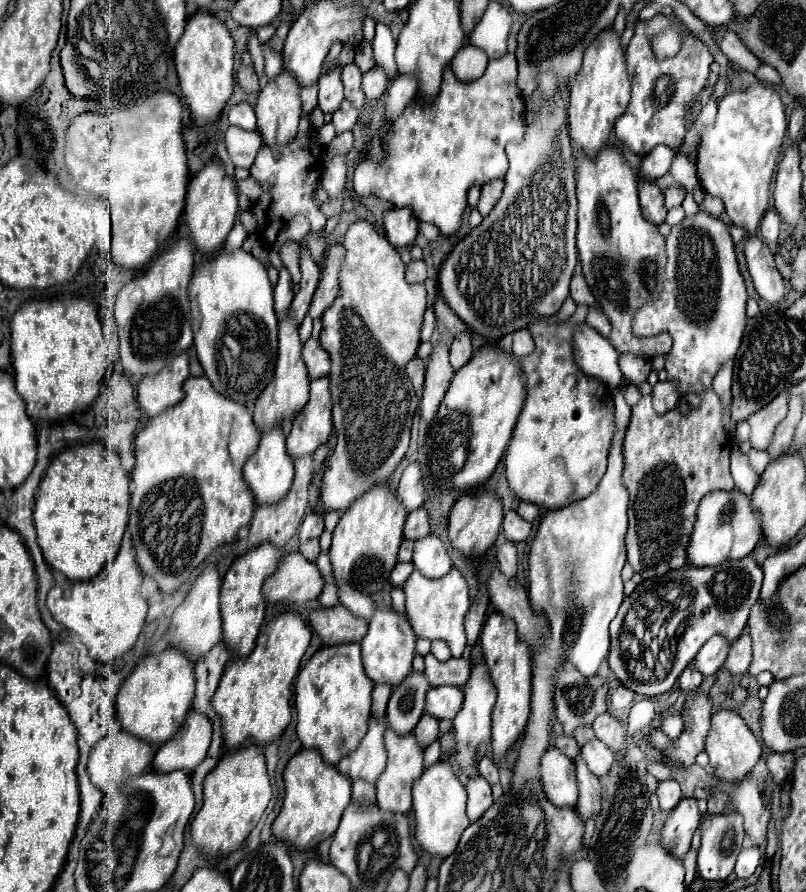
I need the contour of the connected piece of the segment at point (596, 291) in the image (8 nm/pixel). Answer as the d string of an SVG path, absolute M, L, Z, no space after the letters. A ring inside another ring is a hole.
M612 146L602 148L598 158L588 158L584 152L580 152L576 156L576 198L578 258L592 294L612 324L610 342L618 352L630 352L644 360L658 354L668 354L672 346L668 334L638 340L632 336L630 328L636 308L658 298L666 266L664 238L660 236L658 226L644 220L638 206L636 172Z

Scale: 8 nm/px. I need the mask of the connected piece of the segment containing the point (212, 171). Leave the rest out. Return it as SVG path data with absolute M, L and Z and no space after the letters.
M216 160L206 162L206 166L190 180L188 192L186 192L184 214L186 214L186 224L190 228L194 244L200 252L208 254L222 248L238 214L238 196L236 196L234 178L226 180L226 170L220 162Z

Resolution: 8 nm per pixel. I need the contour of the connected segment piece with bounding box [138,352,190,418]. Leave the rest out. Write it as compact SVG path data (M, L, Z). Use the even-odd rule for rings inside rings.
M188 352L176 356L154 376L146 376L138 384L138 404L152 418L184 398L182 384L190 376L188 372Z

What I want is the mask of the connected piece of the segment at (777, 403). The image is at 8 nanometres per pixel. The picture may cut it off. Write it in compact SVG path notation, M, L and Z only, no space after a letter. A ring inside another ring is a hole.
M780 392L766 408L760 408L754 416L750 416L748 424L752 428L750 442L756 450L766 450L774 436L776 426L784 420L788 410L788 392Z

